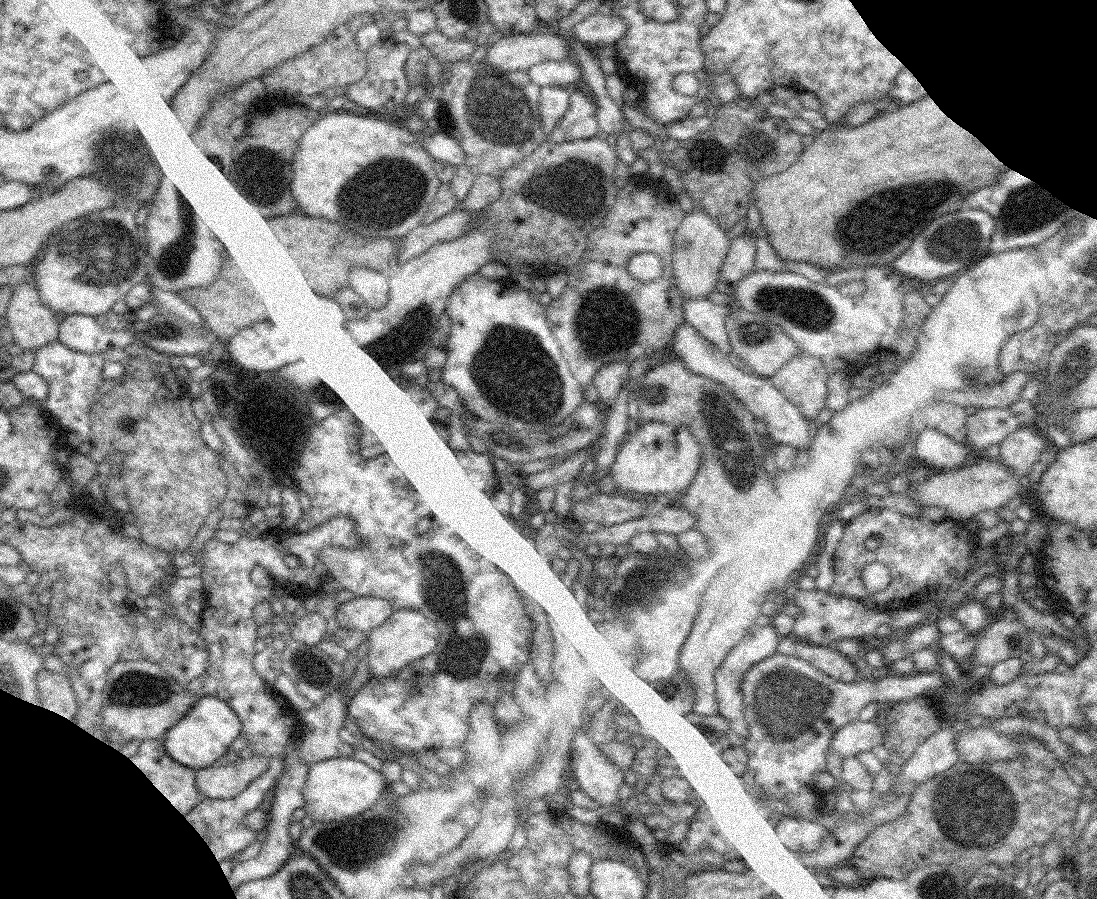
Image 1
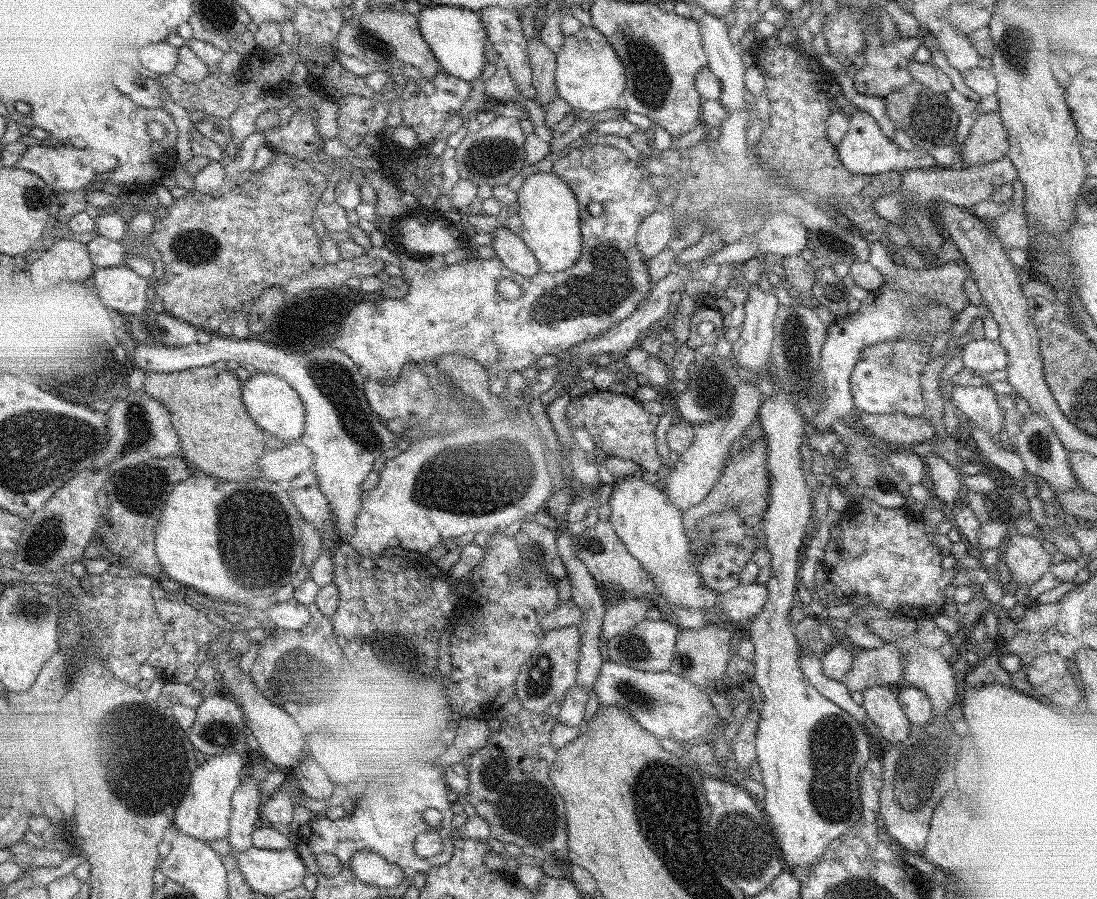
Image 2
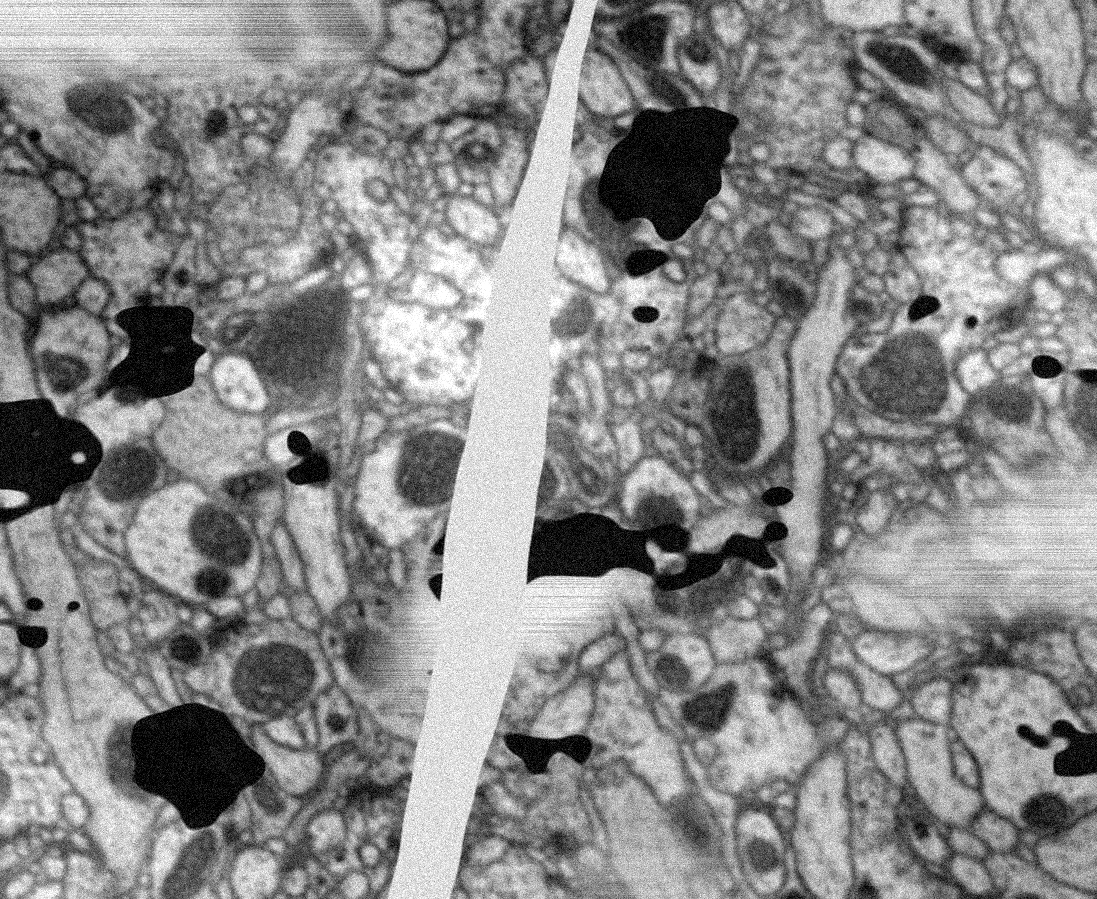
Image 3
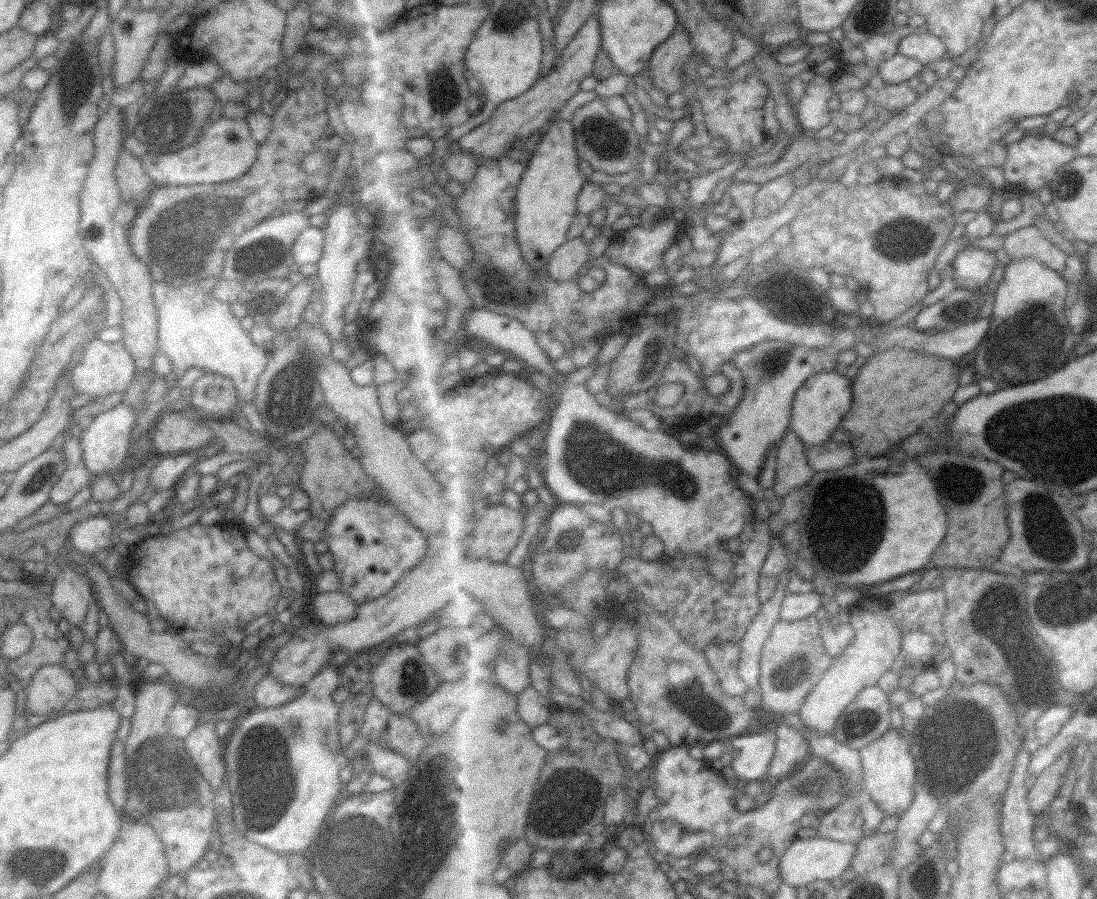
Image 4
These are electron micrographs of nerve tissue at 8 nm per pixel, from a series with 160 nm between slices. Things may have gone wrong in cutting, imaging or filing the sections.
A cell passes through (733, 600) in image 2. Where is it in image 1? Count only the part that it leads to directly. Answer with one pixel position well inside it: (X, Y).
(785, 422)

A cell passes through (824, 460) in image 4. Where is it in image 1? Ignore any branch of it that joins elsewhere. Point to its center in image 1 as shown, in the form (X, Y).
(371, 285)

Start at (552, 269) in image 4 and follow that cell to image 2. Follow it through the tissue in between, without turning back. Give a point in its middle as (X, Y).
(509, 248)

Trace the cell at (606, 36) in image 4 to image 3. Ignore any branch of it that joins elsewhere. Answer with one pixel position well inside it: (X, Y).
(417, 36)

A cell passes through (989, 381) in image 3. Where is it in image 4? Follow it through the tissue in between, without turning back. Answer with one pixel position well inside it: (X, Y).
(106, 445)

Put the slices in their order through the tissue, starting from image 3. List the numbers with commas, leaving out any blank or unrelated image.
3, 1, 2, 4

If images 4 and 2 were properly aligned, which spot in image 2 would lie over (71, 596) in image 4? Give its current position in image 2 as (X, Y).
(1026, 585)

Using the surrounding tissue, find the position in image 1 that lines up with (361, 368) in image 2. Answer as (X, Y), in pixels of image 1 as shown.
(326, 423)

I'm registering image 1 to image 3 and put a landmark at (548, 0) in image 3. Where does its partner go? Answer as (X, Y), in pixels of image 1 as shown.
(269, 832)

